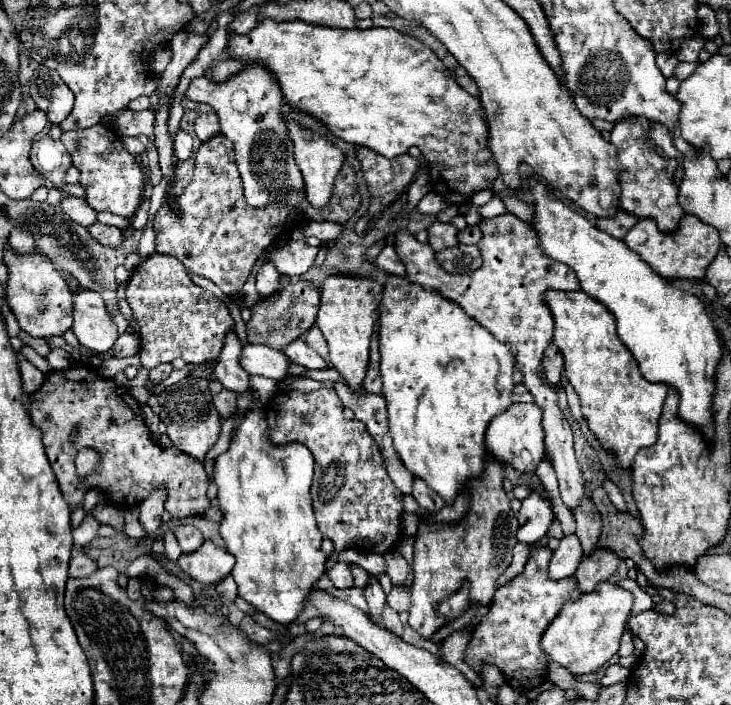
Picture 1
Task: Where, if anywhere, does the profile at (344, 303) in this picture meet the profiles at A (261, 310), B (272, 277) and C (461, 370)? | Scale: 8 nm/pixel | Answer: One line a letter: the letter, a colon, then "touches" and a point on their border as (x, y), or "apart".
A: touches (319, 303)
B: apart
C: touches (377, 308)

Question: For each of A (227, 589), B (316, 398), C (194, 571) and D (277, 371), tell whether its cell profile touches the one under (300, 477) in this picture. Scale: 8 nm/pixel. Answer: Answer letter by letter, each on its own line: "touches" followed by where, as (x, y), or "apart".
A: touches (236, 585)
B: touches (313, 467)
C: touches (234, 559)
D: apart

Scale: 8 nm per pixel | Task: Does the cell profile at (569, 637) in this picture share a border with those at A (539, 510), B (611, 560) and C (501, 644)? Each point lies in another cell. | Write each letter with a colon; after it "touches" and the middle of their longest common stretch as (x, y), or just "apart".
A: apart
B: touches (595, 587)
C: touches (553, 620)

